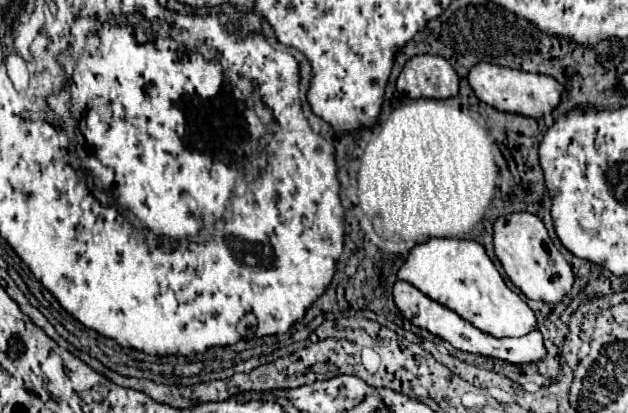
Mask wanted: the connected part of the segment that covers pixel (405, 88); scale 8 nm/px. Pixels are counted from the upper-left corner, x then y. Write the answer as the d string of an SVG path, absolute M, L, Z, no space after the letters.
M414 56L398 76L398 92L410 98L452 98L458 94L458 76L446 58Z

